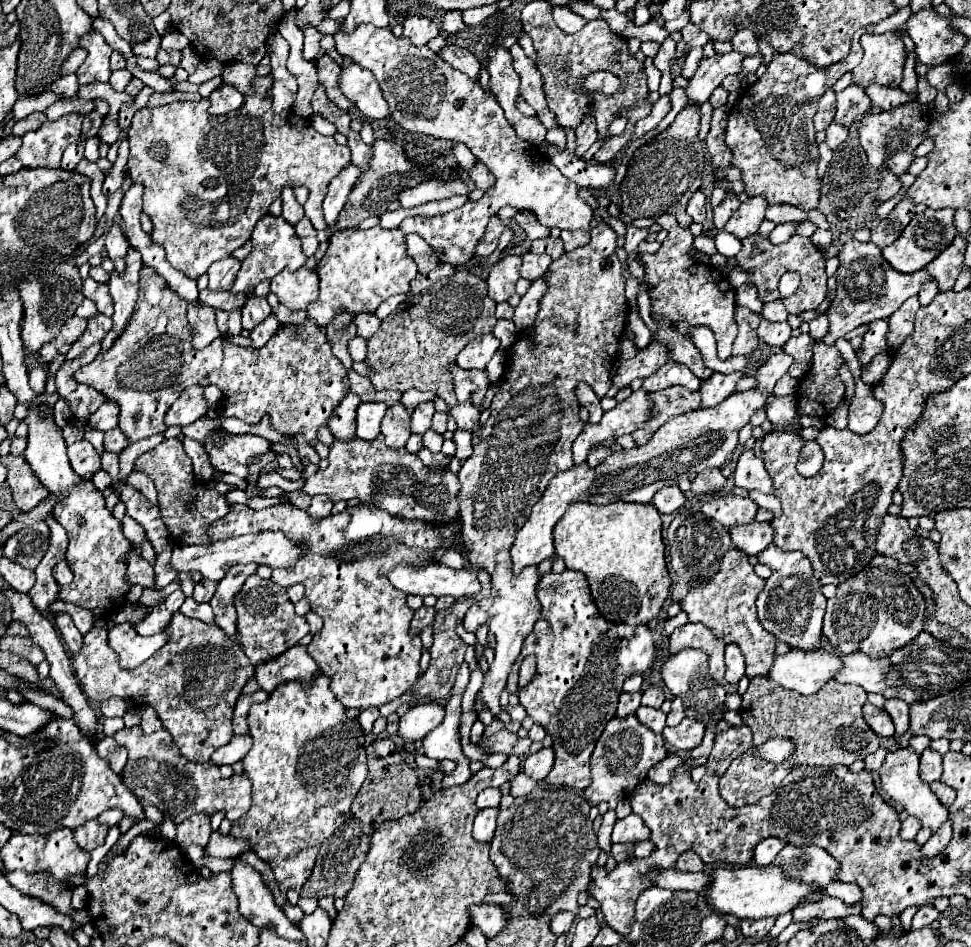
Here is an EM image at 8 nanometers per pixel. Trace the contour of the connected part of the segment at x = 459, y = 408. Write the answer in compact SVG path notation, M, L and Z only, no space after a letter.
M456 404L456 408L450 410L450 414L454 416L458 430L470 430L476 432L478 430L478 420L480 420L480 410L476 408L476 404Z

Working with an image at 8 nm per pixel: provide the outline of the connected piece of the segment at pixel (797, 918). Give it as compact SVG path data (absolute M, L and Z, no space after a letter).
M822 894L820 900L800 904L792 910L794 922L810 922L810 920L828 920L828 918L846 918L850 914L860 916L860 904L846 906L842 900L832 898L828 894Z

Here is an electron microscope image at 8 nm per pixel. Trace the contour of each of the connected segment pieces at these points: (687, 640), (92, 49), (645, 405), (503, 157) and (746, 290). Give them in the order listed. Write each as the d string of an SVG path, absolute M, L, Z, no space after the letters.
M684 624L680 628L674 630L674 634L670 636L670 652L678 652L682 648L700 648L710 656L710 676L716 682L724 680L724 672L726 672L726 664L724 664L724 648L726 642L716 638L704 624Z
M96 30L88 32L88 36L84 36L84 40L80 40L80 48L84 48L88 52L84 64L76 70L78 76L78 84L92 84L92 82L108 82L110 80L110 64L108 58L112 54L112 48L106 44L104 36Z
M640 388L632 392L624 402L614 410L604 412L600 424L586 424L582 434L574 442L574 462L582 464L590 448L598 442L618 438L622 434L632 434L638 428L644 428L648 416L652 416L652 400L648 400L648 390Z
M340 22L336 34L336 50L344 58L352 58L362 68L374 72L384 98L390 106L392 120L408 132L426 134L444 140L456 140L466 144L472 154L490 168L496 184L484 192L478 202L466 202L462 208L432 218L406 218L400 224L404 234L420 234L438 254L440 262L466 264L480 238L484 236L490 216L502 206L514 206L518 210L530 210L538 216L540 224L560 230L588 230L592 220L592 208L578 198L578 186L572 184L550 160L538 152L532 156L532 144L520 140L514 128L504 120L504 110L478 80L464 76L464 72L446 64L428 46L420 48L408 42L404 36L396 38L390 28L374 28L372 24L360 24L354 32L344 32Z
M742 284L742 286L736 290L736 304L738 304L738 306L746 306L746 308L750 308L752 312L756 312L756 314L760 316L762 302L760 302L760 298L758 298L758 294L756 294L756 290L754 290L752 286Z

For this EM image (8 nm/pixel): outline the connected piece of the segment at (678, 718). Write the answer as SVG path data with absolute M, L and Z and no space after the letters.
M674 698L674 700L672 700L672 712L668 714L666 724L668 724L668 726L678 726L682 720L684 720L684 706L682 706L682 700L680 700L680 698Z

